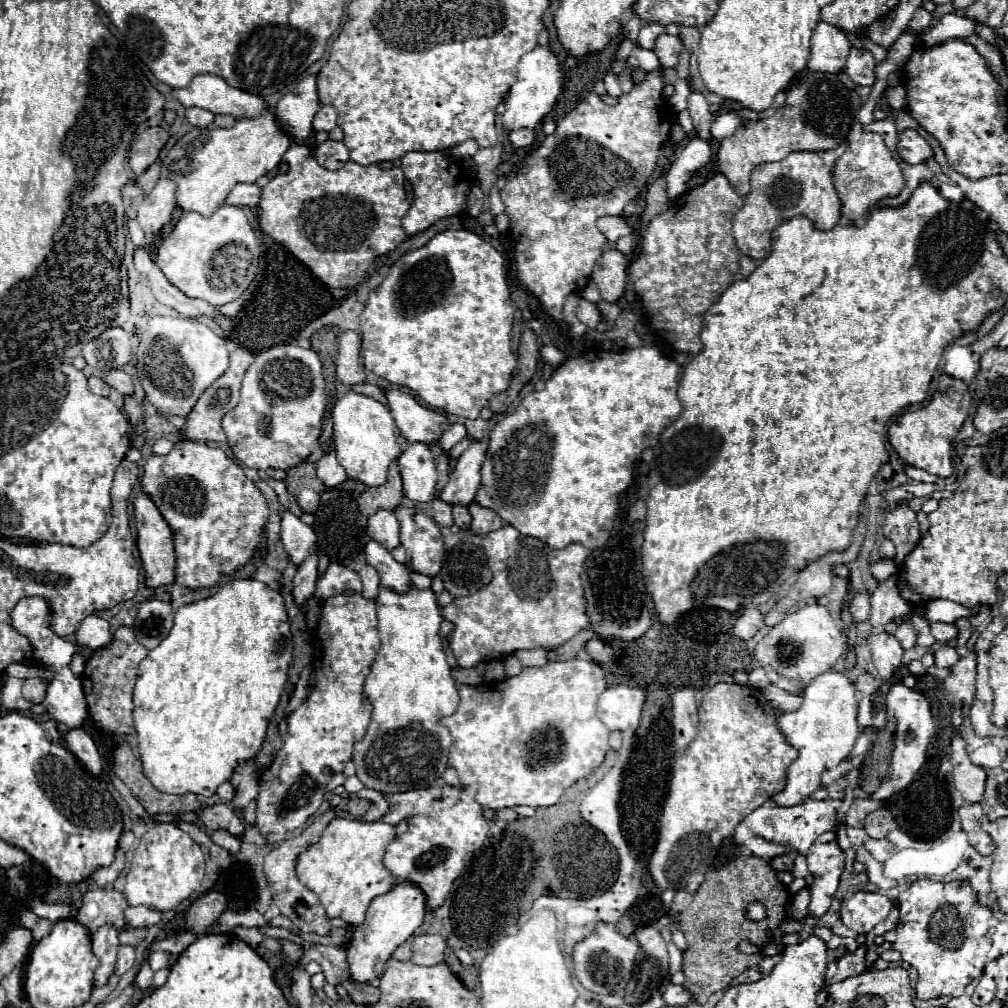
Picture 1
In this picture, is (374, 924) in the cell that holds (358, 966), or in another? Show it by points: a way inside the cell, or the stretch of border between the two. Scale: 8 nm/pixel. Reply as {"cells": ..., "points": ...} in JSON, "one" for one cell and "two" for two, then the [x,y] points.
{"cells":"one","points":[[368,961],[380,936]]}

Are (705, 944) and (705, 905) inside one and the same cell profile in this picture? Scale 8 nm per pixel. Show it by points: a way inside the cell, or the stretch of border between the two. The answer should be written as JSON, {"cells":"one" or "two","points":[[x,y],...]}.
{"cells":"one","points":[[700,943]]}

